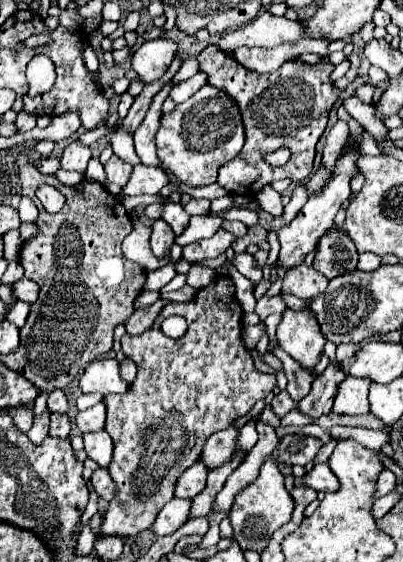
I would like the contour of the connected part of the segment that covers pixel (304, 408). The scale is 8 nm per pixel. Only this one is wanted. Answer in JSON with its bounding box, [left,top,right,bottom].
[298,362,346,418]

